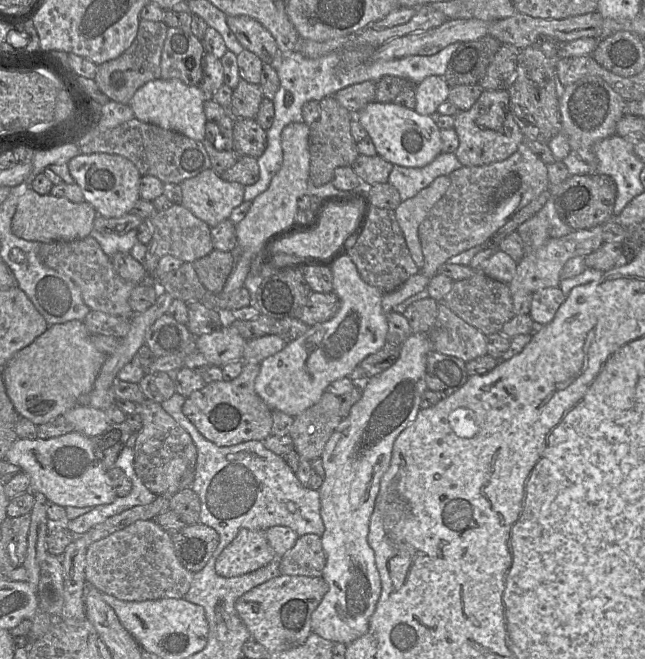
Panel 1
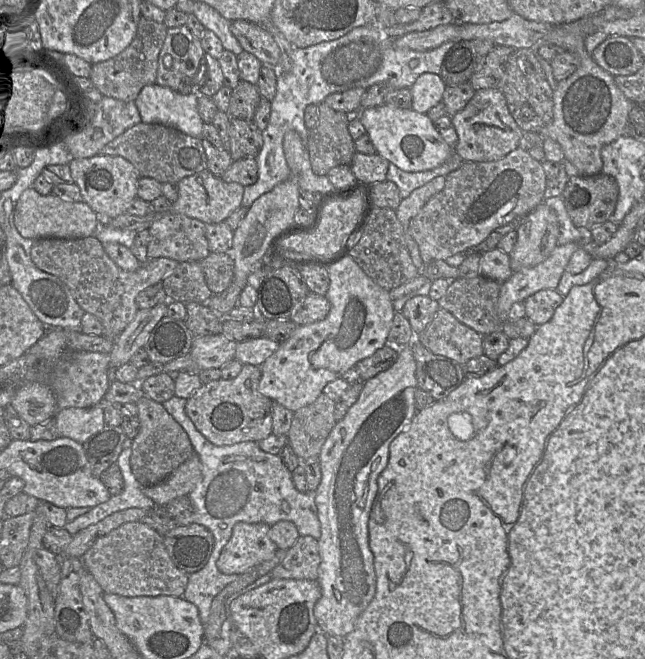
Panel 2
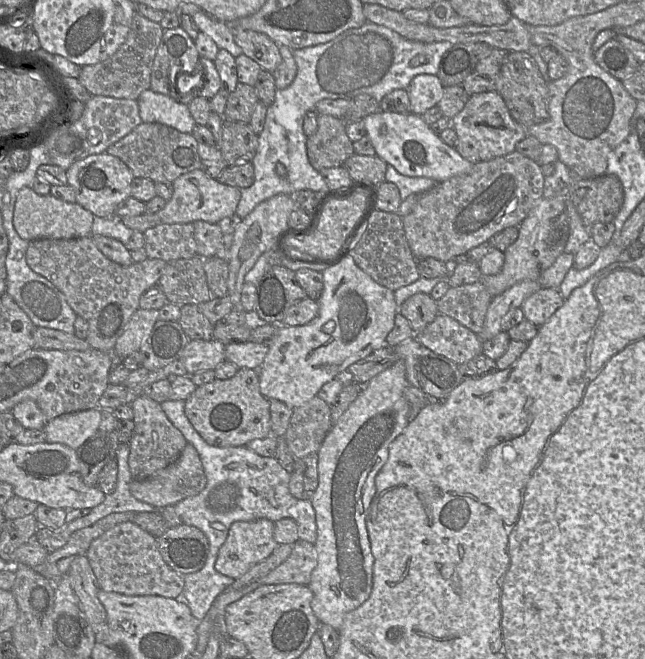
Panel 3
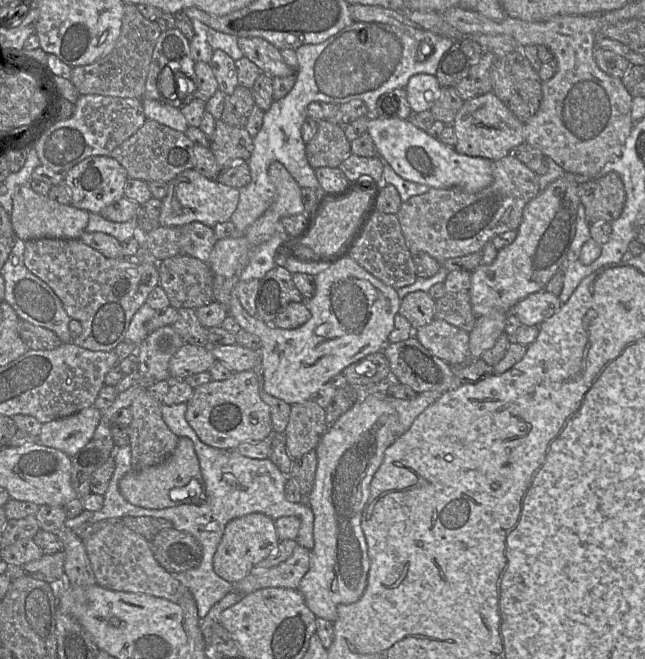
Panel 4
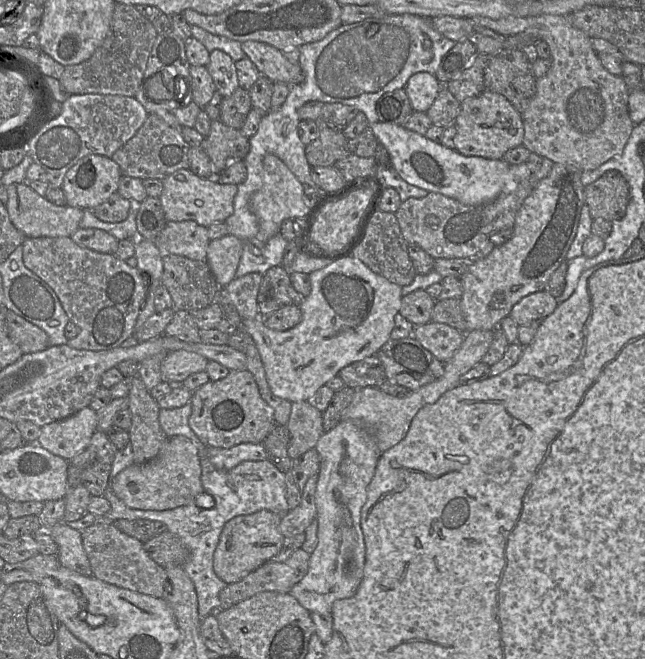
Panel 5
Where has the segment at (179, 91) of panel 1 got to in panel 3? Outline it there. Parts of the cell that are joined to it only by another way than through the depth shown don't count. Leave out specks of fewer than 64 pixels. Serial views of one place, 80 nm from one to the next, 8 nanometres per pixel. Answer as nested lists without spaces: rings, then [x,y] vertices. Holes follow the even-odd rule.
[[[147,89],[139,95],[137,103],[144,123],[162,123],[183,133],[192,133],[196,126],[188,105],[170,96]]]

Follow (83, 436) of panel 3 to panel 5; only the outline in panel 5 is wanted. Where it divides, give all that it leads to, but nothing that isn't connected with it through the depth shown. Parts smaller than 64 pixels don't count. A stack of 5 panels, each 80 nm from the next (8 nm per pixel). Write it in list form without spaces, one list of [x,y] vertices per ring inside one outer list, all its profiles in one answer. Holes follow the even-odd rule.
[[[88,406],[68,418],[42,426],[36,444],[69,461],[90,446],[91,437],[96,430],[97,412]]]

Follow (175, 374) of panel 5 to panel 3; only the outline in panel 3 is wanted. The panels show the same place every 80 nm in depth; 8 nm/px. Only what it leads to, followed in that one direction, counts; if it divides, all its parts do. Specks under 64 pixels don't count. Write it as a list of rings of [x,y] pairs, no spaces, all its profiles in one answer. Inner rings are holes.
[[[215,339],[189,340],[178,360],[184,364],[187,375],[215,370],[225,361],[225,344]]]

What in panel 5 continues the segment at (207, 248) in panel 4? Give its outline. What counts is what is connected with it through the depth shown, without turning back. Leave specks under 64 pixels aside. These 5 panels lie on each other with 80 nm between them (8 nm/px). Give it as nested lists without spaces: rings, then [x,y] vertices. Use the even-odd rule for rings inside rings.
[[[192,220],[167,221],[162,231],[153,240],[163,254],[175,254],[198,261],[206,261],[210,243],[208,227]]]

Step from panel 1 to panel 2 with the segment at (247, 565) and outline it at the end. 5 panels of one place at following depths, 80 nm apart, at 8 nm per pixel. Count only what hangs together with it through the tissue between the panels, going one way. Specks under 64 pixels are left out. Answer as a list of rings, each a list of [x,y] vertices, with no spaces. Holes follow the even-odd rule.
[[[238,522],[216,562],[223,574],[241,575],[274,557],[277,546],[269,538],[270,526],[264,523]]]

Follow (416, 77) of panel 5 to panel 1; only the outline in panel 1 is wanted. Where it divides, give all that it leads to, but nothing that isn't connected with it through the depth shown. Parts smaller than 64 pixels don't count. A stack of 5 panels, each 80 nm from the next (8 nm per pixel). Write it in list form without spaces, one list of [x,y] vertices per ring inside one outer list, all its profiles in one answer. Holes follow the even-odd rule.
[[[426,77],[416,86],[414,111],[420,115],[434,116],[439,105],[448,100],[450,88],[443,77]]]

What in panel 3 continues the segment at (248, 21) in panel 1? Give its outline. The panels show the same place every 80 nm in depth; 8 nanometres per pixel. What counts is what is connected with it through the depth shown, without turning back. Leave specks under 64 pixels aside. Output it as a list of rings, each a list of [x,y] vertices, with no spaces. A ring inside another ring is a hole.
[[[234,30],[233,35],[243,53],[262,69],[274,72],[282,63],[279,46],[266,34],[253,30]]]

